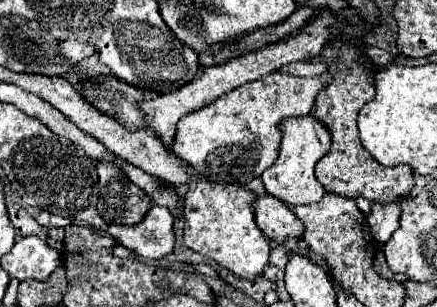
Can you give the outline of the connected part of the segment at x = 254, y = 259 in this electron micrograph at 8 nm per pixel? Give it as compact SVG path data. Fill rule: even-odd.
M206 180L190 184L184 196L184 244L194 252L216 260L234 276L242 280L254 280L268 264L270 246L254 222L252 200L252 190L232 184L212 184Z

